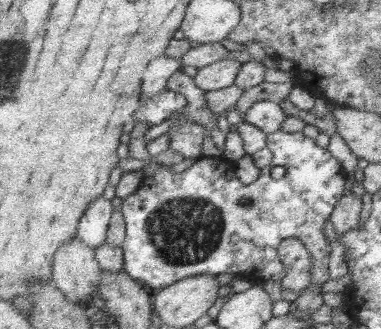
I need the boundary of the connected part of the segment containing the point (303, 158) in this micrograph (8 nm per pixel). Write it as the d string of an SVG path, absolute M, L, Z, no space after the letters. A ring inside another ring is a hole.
M280 129L267 134L267 141L267 147L274 153L273 163L262 170L250 185L244 185L236 177L234 163L216 156L203 156L182 173L172 173L167 166L146 177L140 189L124 200L120 209L127 226L127 235L121 245L125 251L125 272L155 291L202 274L232 273L242 276L258 273L263 280L281 281L286 277L287 269L279 258L280 244L283 239L297 237L304 242L315 263L310 269L310 285L306 291L315 291L324 285L330 279L330 241L324 225L331 220L337 203L343 199L349 173L327 148L318 147L314 138L304 135L303 131L288 133ZM276 166L283 166L286 170L281 179L272 177L272 169Z

